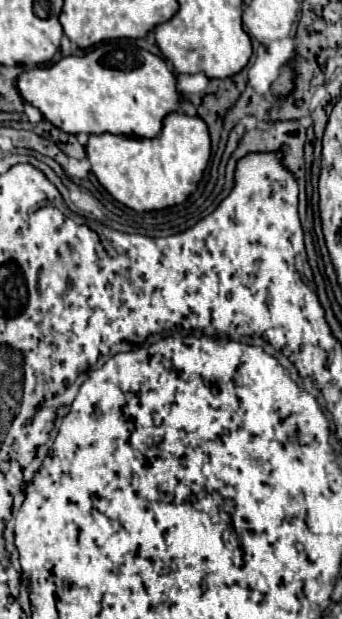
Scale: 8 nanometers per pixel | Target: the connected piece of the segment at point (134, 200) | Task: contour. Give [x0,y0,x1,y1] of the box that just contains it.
[85,112,211,212]

